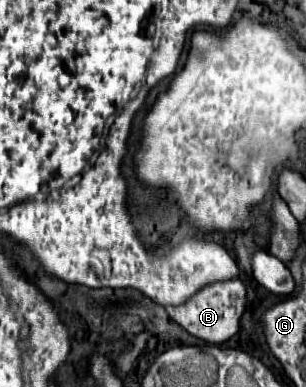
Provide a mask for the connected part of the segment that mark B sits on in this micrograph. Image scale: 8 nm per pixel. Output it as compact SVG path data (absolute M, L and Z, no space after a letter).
M232 278L232 280L224 280L224 282L212 282L204 288L200 288L184 304L168 306L166 312L176 324L180 324L192 336L202 338L206 342L220 344L238 332L238 322L244 312L244 306L246 306L246 288L238 278Z

